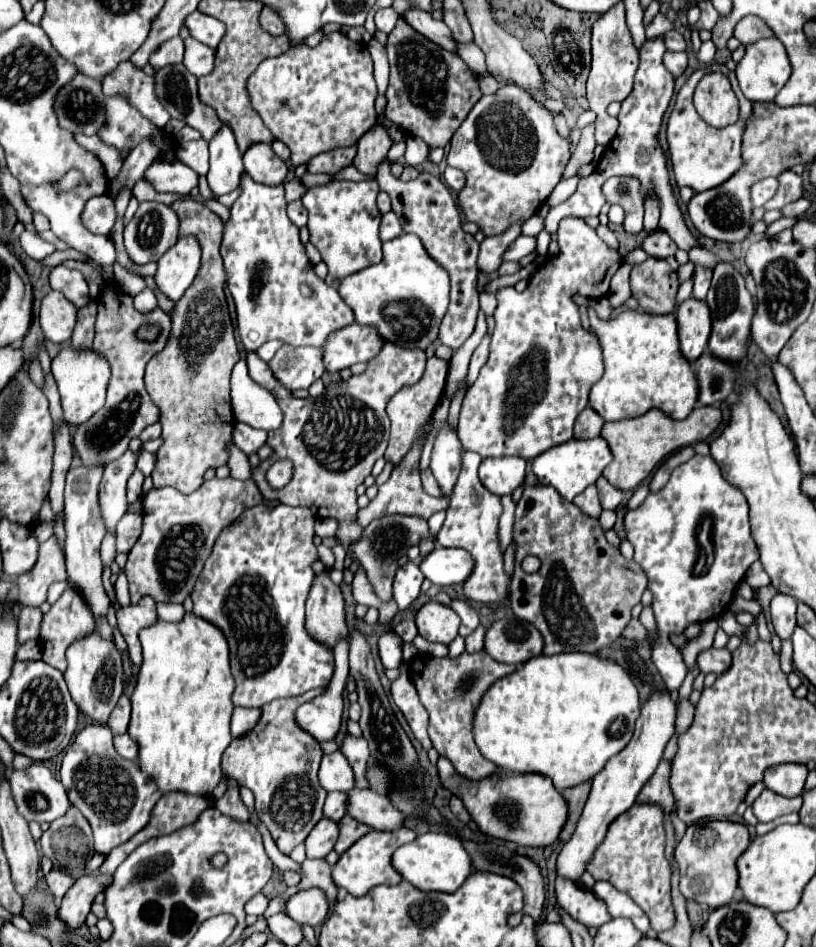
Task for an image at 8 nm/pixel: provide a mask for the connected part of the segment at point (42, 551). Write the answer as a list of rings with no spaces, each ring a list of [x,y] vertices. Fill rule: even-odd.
[[[53,535],[39,547],[39,559],[35,567],[19,575],[17,601],[21,605],[39,607],[47,601],[47,589],[55,581],[67,581],[65,553],[59,545],[59,539]]]

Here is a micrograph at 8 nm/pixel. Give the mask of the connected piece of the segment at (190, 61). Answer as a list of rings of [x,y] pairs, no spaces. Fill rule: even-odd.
[[[181,25],[181,39],[185,41],[185,59],[183,65],[187,67],[187,71],[191,71],[195,77],[201,75],[209,75],[213,71],[213,63],[215,63],[215,49],[193,41],[193,37],[187,33],[187,27]]]

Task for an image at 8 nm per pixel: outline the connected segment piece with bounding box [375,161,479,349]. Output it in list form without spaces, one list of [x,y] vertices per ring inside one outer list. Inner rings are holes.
[[[389,161],[379,165],[379,175],[375,175],[379,189],[387,191],[393,203],[393,211],[397,213],[401,227],[405,233],[415,233],[427,253],[449,271],[451,277],[451,305],[447,315],[443,317],[439,341],[451,349],[459,349],[475,329],[477,313],[479,313],[479,291],[477,291],[477,253],[479,243],[471,233],[463,231],[463,215],[459,213],[459,205],[453,193],[443,185],[443,181],[435,175],[421,173],[415,181],[403,183],[395,179],[389,171]]]

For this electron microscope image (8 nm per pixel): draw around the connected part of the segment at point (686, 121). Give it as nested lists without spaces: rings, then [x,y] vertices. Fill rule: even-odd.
[[[719,63],[705,65],[705,67],[697,69],[685,81],[685,85],[681,87],[681,91],[677,95],[675,109],[673,109],[673,113],[669,117],[669,123],[667,123],[667,141],[669,141],[669,151],[671,151],[673,173],[675,173],[677,185],[679,187],[689,185],[689,187],[695,189],[695,193],[701,193],[701,191],[713,189],[713,187],[721,185],[723,181],[727,181],[743,165],[743,159],[741,159],[741,135],[743,135],[743,127],[745,127],[745,121],[749,119],[749,115],[751,115],[751,101],[747,101],[743,97],[733,71],[729,71],[725,65],[719,65]],[[711,71],[719,71],[719,73],[727,75],[731,85],[733,85],[733,91],[735,91],[735,95],[739,99],[739,105],[741,105],[741,115],[739,115],[739,121],[735,125],[715,129],[715,127],[707,125],[693,107],[693,89],[697,87],[699,79],[703,75],[711,73]]]

